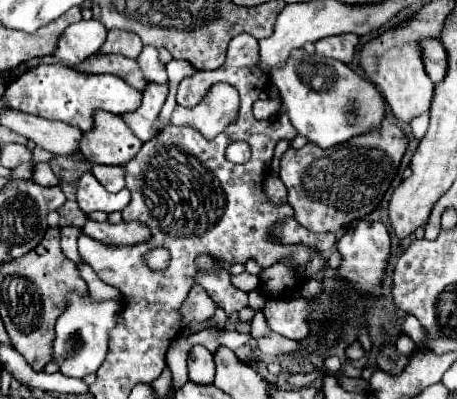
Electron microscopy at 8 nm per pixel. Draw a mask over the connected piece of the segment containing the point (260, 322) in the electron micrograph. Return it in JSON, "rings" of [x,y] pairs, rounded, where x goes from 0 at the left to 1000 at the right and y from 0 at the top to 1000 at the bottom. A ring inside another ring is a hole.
{"rings":[[[562,779],[562,784],[558,784],[558,794],[554,794],[554,805],[549,805],[549,845],[571,850],[571,845],[580,845],[584,835],[589,835],[584,799],[580,799],[575,779]]]}

